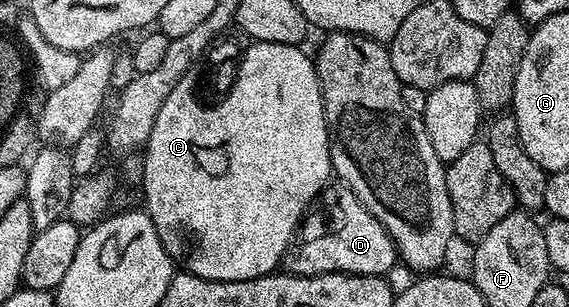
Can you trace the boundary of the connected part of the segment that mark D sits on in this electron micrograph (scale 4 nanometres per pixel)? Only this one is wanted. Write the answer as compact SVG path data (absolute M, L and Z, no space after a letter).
M341 185L334 186L329 191L338 214L338 228L308 240L299 249L293 274L299 279L378 279L385 273L386 266L391 266L398 252L392 237L350 190Z

